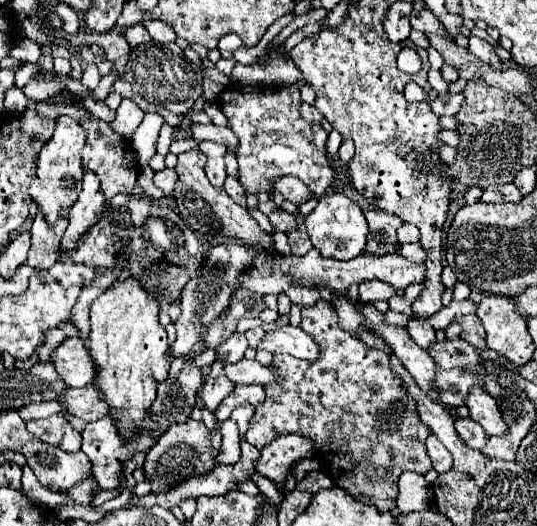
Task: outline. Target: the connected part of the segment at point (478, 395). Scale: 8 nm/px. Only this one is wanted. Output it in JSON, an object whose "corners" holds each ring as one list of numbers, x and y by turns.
{"corners":[[471,388,465,404,469,408,469,416,483,426,487,436,503,436,507,432,507,422,499,404,485,390]]}

